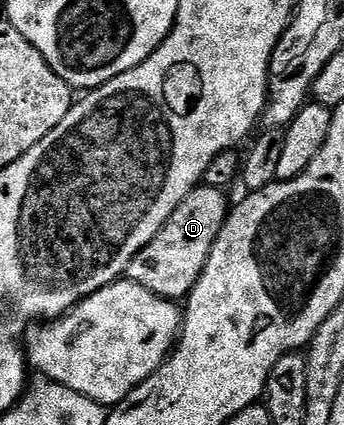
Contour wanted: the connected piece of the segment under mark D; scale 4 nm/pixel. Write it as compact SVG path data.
M199 184L192 192L188 192L176 212L168 216L164 228L160 228L153 240L140 252L136 252L136 256L132 256L132 264L128 264L125 277L161 298L189 298L231 212L232 202L226 199L226 194L223 187L205 184Z

